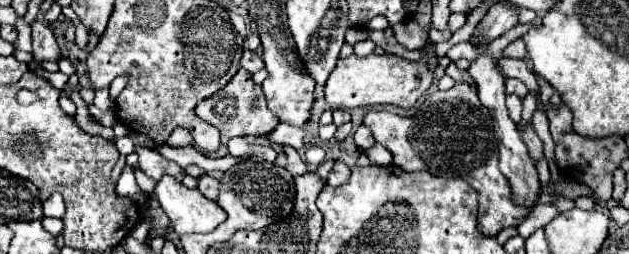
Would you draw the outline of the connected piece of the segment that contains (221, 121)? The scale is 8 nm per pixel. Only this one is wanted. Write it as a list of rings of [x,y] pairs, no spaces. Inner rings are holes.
[[[242,68],[234,74],[234,78],[222,90],[198,102],[196,116],[220,130],[222,146],[216,152],[212,152],[212,158],[226,156],[226,144],[234,136],[264,136],[264,134],[270,134],[280,124],[280,120],[266,108],[266,98],[262,94],[262,88],[254,84],[250,74]]]

